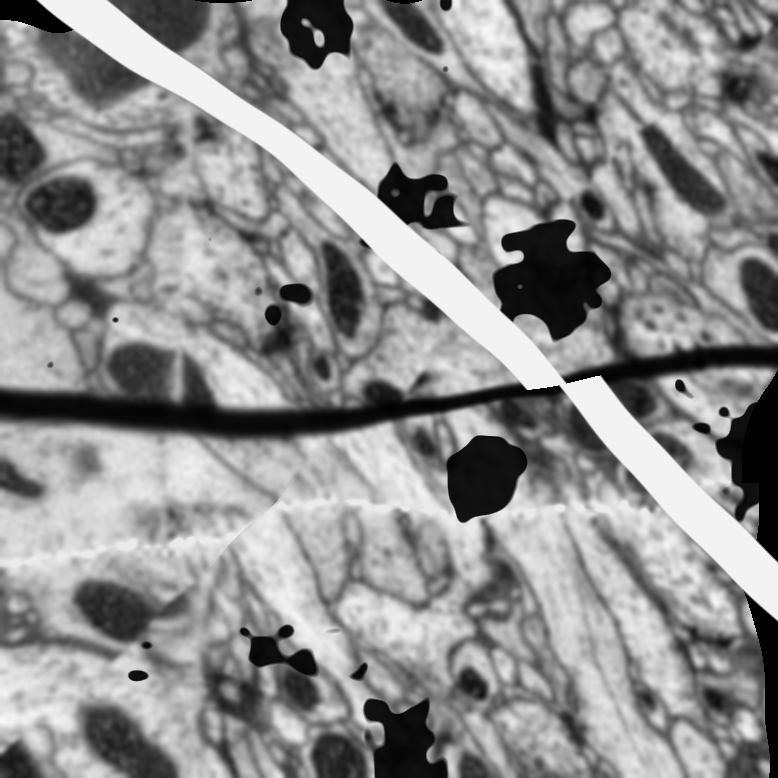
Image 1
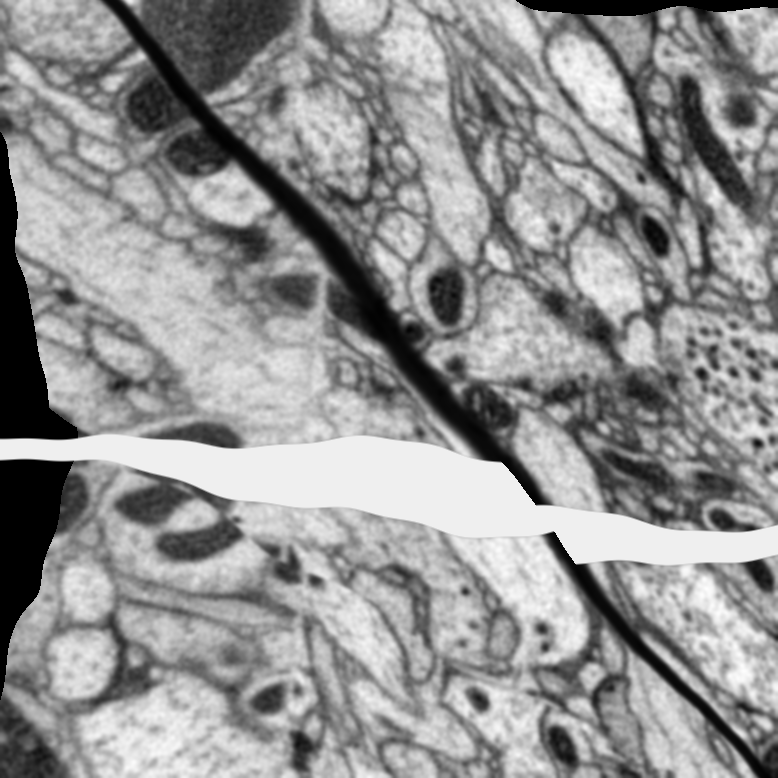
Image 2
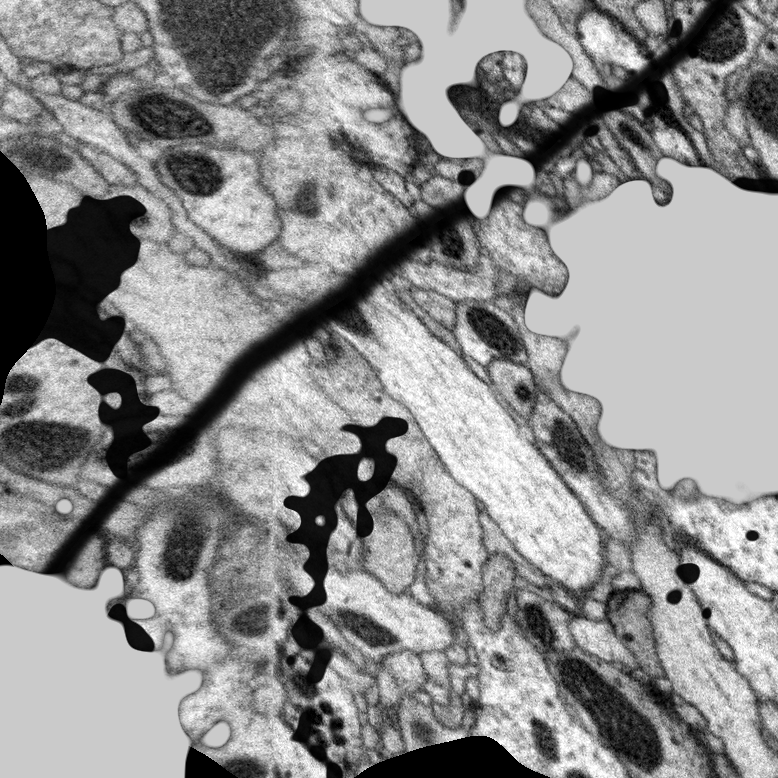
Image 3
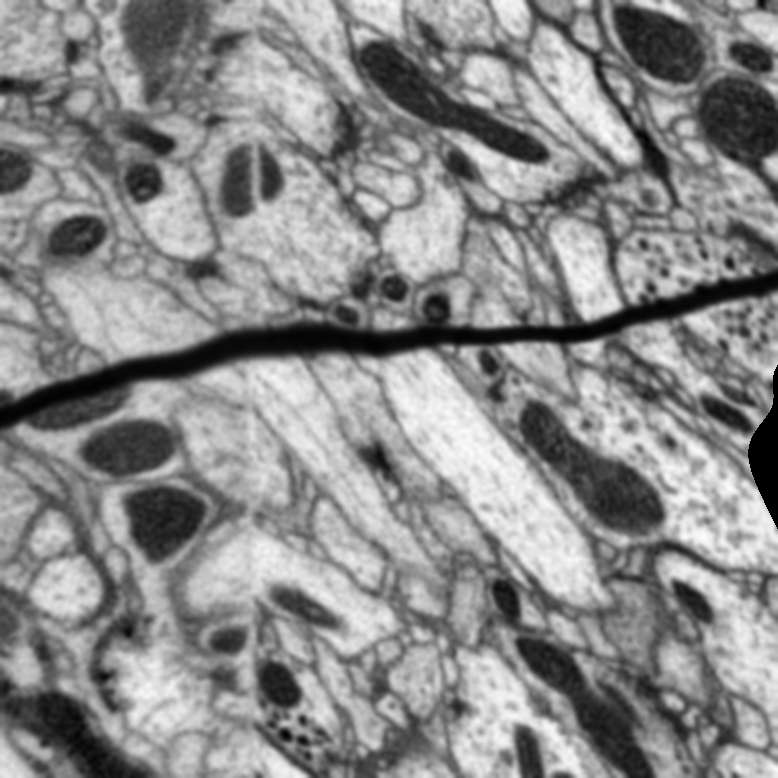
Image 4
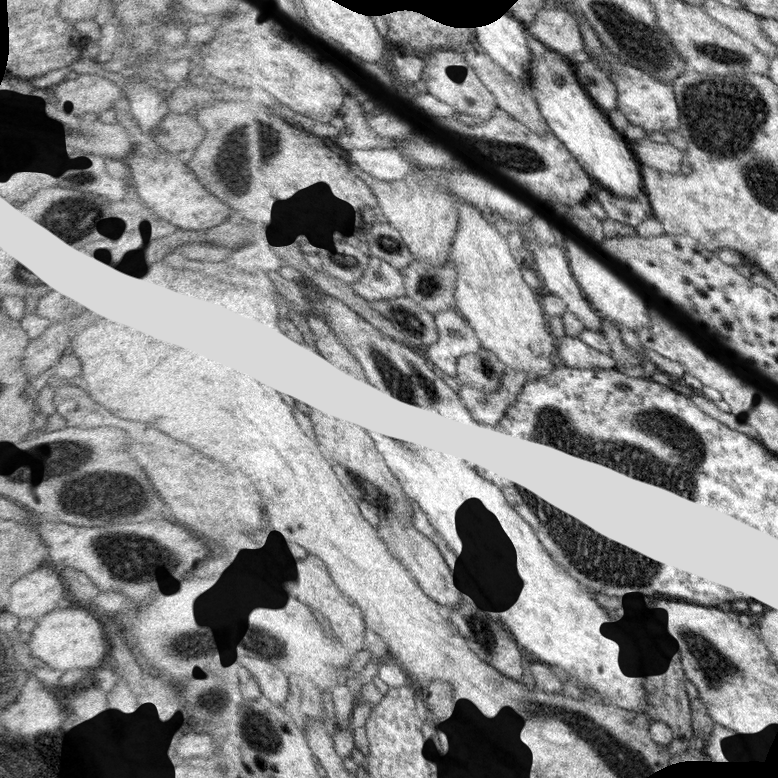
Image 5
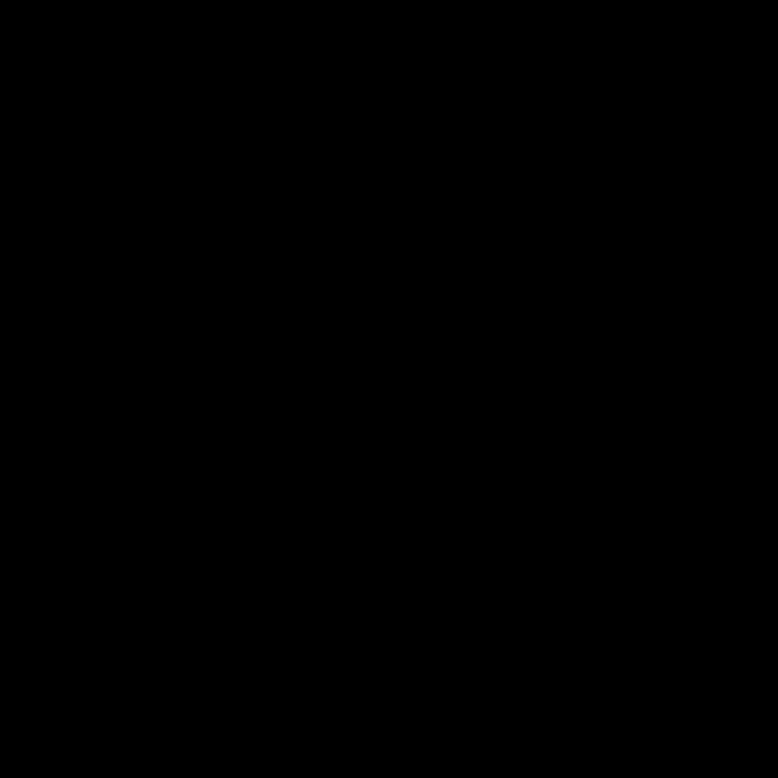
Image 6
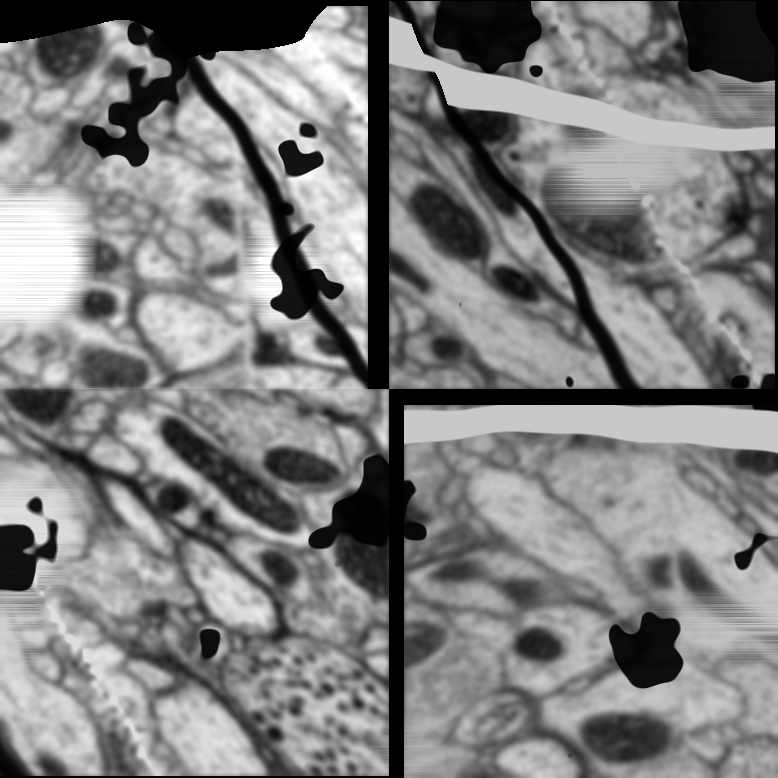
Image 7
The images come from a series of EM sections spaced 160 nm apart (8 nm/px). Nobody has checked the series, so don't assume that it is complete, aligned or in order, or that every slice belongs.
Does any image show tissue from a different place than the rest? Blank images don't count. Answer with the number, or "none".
none

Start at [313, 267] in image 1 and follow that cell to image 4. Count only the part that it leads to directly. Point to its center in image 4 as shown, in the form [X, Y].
[403, 190]

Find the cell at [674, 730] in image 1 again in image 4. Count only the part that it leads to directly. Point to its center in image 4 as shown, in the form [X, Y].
[752, 729]

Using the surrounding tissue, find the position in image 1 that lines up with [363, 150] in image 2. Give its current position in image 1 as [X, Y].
[263, 170]

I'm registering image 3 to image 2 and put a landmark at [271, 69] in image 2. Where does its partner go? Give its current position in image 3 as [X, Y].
[293, 59]

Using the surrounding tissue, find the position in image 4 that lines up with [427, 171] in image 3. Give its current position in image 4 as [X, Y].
[361, 159]

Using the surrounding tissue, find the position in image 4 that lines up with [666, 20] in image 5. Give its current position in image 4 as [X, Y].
[680, 17]

